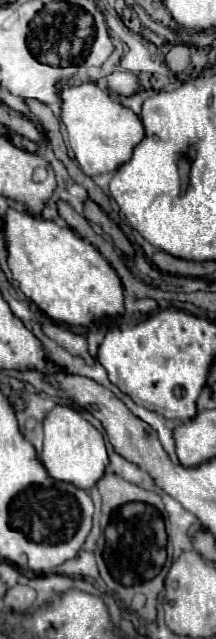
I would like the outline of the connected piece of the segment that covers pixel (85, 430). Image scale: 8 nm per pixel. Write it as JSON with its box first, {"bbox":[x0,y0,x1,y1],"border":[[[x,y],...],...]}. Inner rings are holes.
{"bbox":[40,404,108,490],"border":[[[56,404],[44,420],[44,448],[40,462],[56,480],[70,482],[82,490],[92,488],[108,466],[108,454],[102,434],[72,406]]]}

